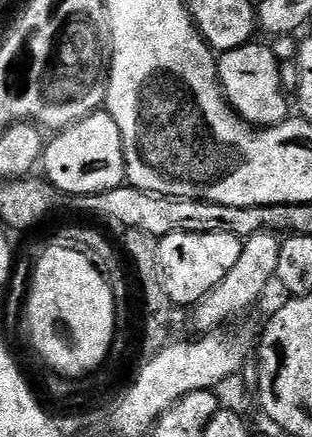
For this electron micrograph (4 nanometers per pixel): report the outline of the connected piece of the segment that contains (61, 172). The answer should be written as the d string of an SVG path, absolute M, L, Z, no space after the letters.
M106 111L90 113L85 119L73 123L67 129L58 130L55 137L46 142L41 158L46 180L60 194L71 193L72 198L91 197L94 193L113 191L127 181L127 157L123 154L121 131Z

